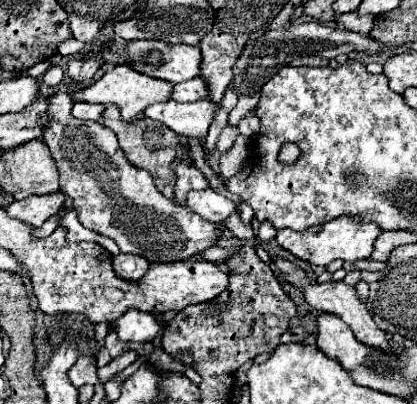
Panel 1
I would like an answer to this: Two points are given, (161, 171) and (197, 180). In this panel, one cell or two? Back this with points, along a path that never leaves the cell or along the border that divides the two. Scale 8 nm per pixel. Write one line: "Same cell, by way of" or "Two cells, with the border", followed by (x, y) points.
Two cells, with the border (174, 199), (173, 188), (176, 176), (173, 174), (171, 164), (176, 159), (190, 159)

